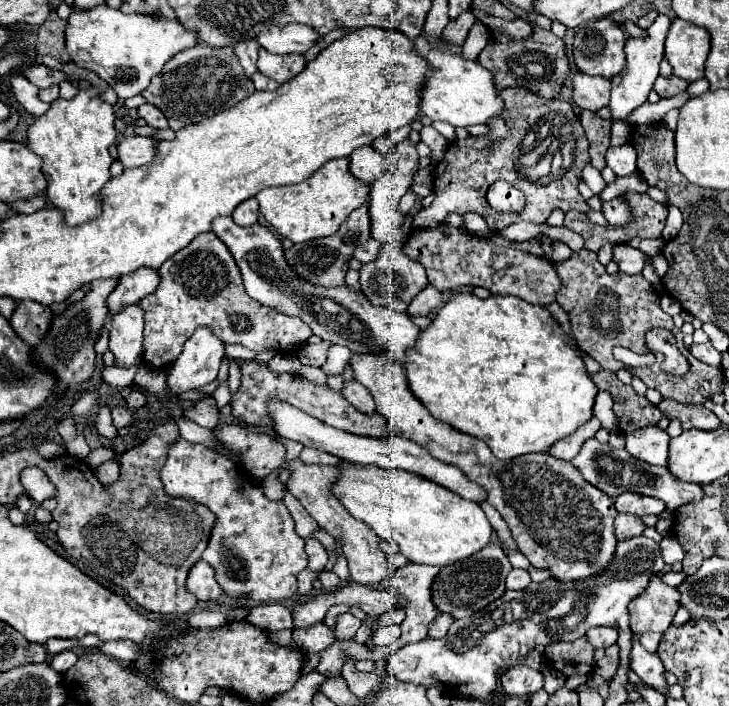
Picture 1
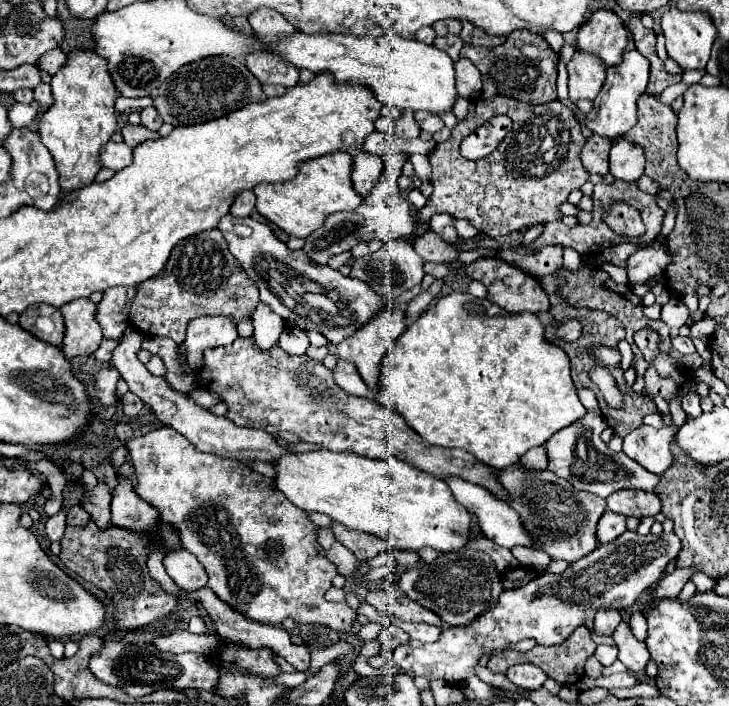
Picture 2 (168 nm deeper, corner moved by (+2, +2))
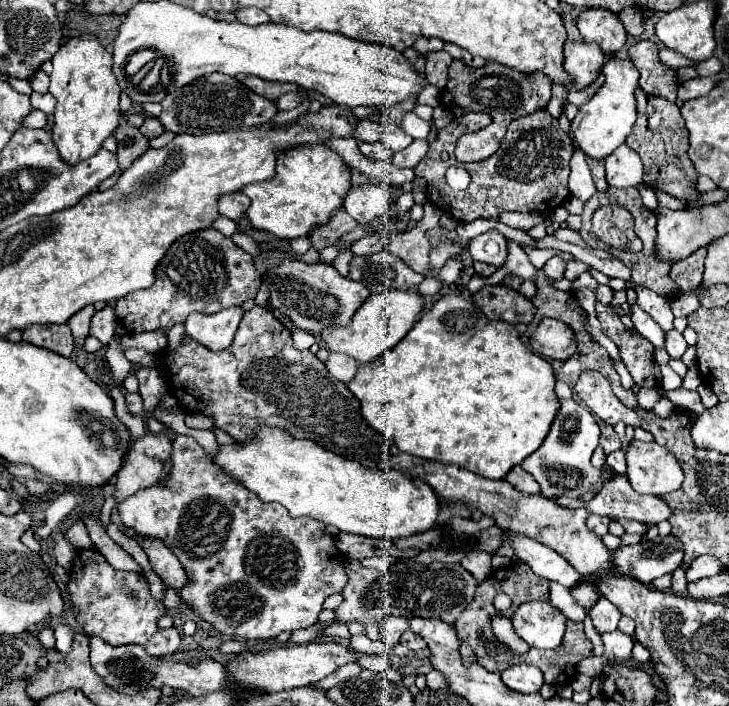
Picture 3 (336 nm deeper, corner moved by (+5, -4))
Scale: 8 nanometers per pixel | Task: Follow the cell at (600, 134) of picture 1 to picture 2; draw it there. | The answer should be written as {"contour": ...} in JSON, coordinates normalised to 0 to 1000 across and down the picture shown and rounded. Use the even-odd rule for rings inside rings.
{"contour":[[[809,193],[798,212],[798,232],[809,246],[834,246],[834,215],[840,201],[829,193]]]}

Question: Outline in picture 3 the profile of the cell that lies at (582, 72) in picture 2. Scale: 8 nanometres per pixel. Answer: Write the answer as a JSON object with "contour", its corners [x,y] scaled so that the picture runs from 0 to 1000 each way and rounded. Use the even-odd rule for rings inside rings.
{"contour":[[[775,59],[775,99],[786,108],[791,127],[808,122],[830,91],[830,76],[808,59]]]}

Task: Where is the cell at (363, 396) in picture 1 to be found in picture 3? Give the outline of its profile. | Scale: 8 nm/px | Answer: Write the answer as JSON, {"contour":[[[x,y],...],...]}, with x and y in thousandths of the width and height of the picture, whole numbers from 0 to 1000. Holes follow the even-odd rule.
{"contour":[[[451,499],[451,507],[446,513],[451,530],[468,541],[481,541],[481,535],[490,527],[490,513],[484,507],[479,507],[476,501],[462,501],[462,499]]]}

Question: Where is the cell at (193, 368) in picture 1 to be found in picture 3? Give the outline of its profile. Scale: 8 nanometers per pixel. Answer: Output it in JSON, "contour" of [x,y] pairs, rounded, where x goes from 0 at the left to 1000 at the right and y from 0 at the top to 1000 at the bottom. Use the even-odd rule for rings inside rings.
{"contour":[[[320,433],[298,445],[262,445],[254,456],[254,470],[289,496],[306,496],[320,484],[331,450],[331,433]]]}

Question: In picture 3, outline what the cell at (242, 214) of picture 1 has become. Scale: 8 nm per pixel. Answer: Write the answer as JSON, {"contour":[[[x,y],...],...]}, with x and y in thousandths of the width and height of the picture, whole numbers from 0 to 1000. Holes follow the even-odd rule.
{"contour":[[[320,272],[320,275],[306,275],[300,280],[300,303],[317,309],[317,312],[328,312],[336,297],[342,292],[342,280],[333,272]]]}

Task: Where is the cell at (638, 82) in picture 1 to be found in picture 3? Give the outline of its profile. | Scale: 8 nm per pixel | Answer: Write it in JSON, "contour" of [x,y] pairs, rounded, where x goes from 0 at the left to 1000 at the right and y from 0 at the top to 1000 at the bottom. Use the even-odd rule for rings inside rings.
{"contour":[[[841,85],[827,93],[830,119],[819,127],[819,133],[794,153],[789,170],[783,173],[783,190],[794,212],[802,215],[808,224],[830,224],[835,221],[846,207],[857,201],[857,195],[866,190],[868,173],[871,173],[871,125],[877,122],[874,99],[868,96],[866,85]]]}

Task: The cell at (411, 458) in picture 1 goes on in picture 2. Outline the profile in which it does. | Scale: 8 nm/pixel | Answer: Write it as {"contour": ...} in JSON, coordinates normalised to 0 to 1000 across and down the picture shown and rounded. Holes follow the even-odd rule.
{"contour":[[[615,674],[615,680],[609,680],[609,683],[617,688],[623,705],[626,705],[636,720],[642,720],[653,734],[658,734],[658,737],[656,737],[656,739],[658,739],[658,751],[664,754],[667,762],[678,765],[680,771],[686,771],[686,773],[691,773],[691,776],[702,776],[702,773],[708,773],[708,771],[713,771],[713,773],[730,773],[730,771],[733,771],[730,762],[719,754],[711,728],[708,728],[691,708],[680,708],[680,703],[675,703],[667,691],[658,691],[656,686],[642,686],[639,680],[626,680],[626,674]]]}

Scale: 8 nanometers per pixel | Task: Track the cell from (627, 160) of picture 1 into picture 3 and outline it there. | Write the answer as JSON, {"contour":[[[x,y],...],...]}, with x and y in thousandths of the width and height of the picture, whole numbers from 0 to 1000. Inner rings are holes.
{"contour":[[[852,204],[830,224],[830,244],[841,266],[863,266],[882,258],[882,229],[860,204]]]}

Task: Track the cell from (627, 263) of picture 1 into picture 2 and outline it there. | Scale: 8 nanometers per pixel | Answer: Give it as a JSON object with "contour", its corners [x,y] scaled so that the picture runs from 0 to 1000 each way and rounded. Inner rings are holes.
{"contour":[[[903,337],[897,348],[878,351],[859,368],[859,385],[864,402],[883,402],[892,391],[903,391],[914,382],[919,365],[914,360],[914,340]]]}

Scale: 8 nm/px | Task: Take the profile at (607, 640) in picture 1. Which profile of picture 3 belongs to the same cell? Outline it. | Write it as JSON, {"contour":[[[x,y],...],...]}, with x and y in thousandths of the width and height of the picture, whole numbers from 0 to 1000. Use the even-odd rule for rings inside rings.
{"contour":[[[822,847],[822,853],[811,861],[811,875],[813,875],[813,887],[822,898],[827,895],[838,895],[846,890],[846,881],[852,875],[852,867],[833,850],[833,847]]]}

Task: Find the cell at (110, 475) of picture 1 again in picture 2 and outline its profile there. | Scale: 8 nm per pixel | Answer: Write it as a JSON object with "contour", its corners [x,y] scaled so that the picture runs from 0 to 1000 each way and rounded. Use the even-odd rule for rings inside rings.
{"contour":[[[134,683],[112,705],[112,720],[129,734],[137,748],[151,745],[151,691],[145,683]]]}

